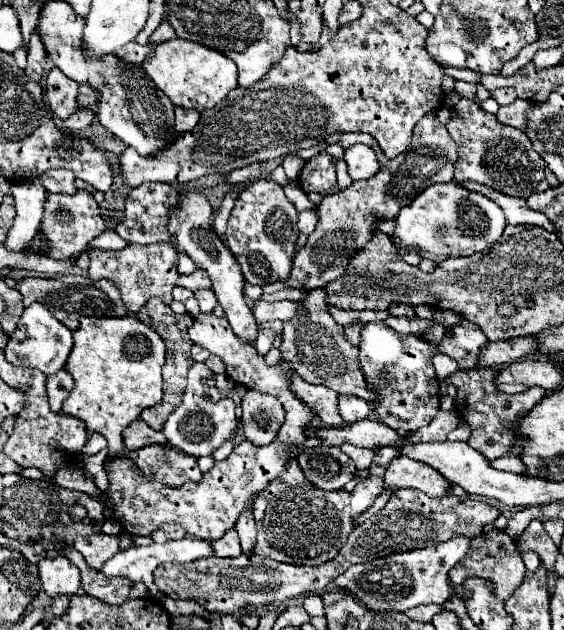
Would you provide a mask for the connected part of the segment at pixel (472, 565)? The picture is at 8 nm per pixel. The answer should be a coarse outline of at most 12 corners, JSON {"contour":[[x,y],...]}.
{"contour":[[504,531],[471,541],[466,561],[450,571],[454,585],[470,575],[496,583],[506,601],[526,567]]}

